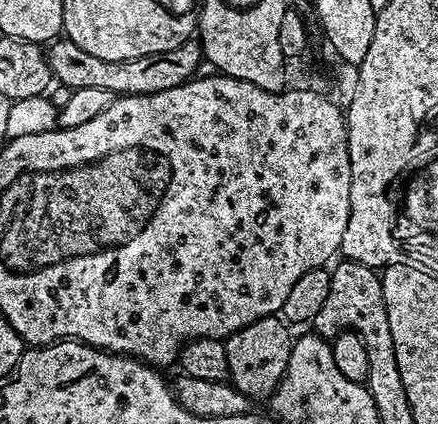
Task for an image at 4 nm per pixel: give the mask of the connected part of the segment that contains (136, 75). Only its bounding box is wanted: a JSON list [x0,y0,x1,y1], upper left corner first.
[46,39,202,95]

